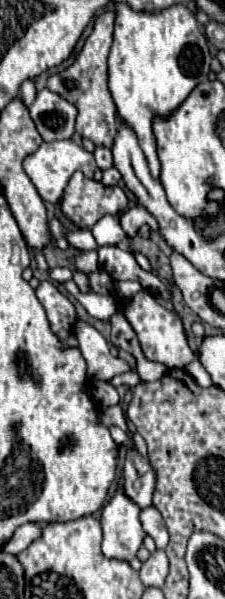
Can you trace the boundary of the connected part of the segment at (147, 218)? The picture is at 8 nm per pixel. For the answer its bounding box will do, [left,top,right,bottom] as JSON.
[120,206,160,238]

